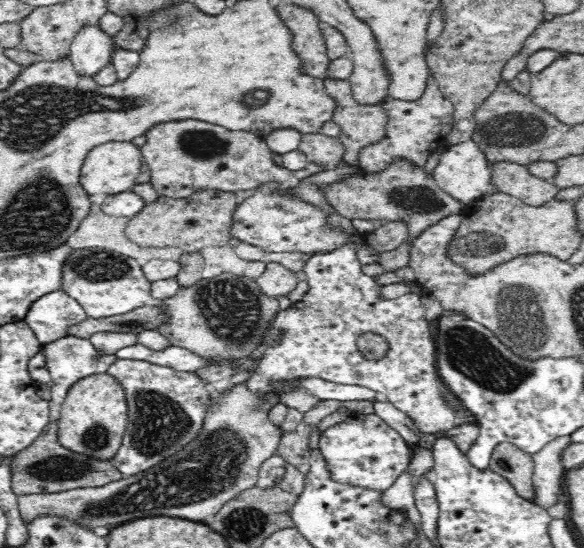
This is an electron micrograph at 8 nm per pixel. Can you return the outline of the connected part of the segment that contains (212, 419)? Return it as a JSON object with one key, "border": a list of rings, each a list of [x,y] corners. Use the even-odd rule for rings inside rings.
{"border":[[[245,383],[239,384],[231,392],[225,393],[217,406],[211,403],[202,435],[175,456],[166,458],[161,465],[105,486],[76,488],[53,494],[21,495],[18,497],[20,515],[27,523],[41,514],[56,514],[72,518],[81,526],[95,530],[99,526],[114,528],[154,516],[170,516],[207,524],[227,501],[257,484],[261,465],[276,454],[283,430],[271,423],[265,411],[253,411],[253,407],[263,405],[267,400],[250,392]]]}

